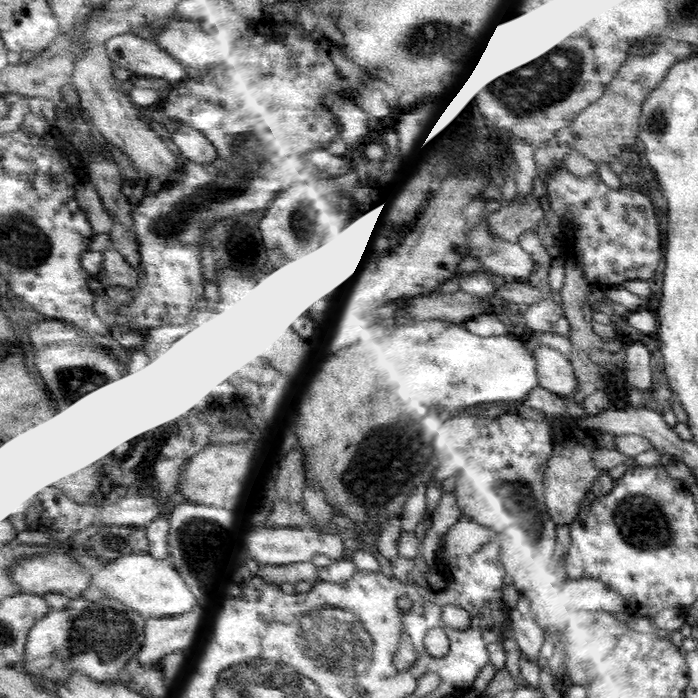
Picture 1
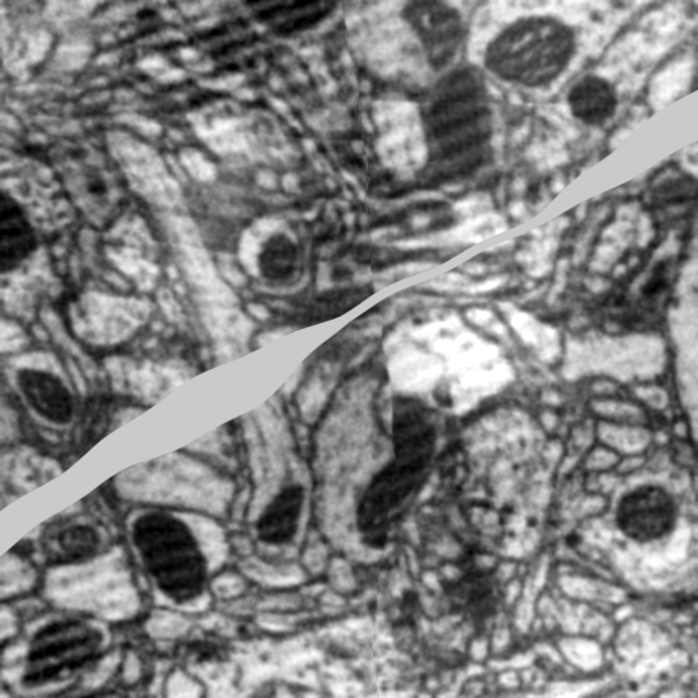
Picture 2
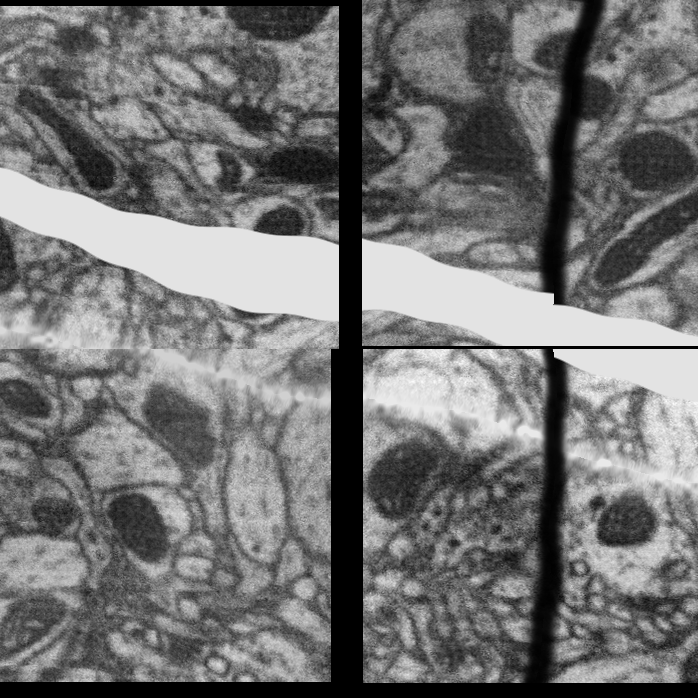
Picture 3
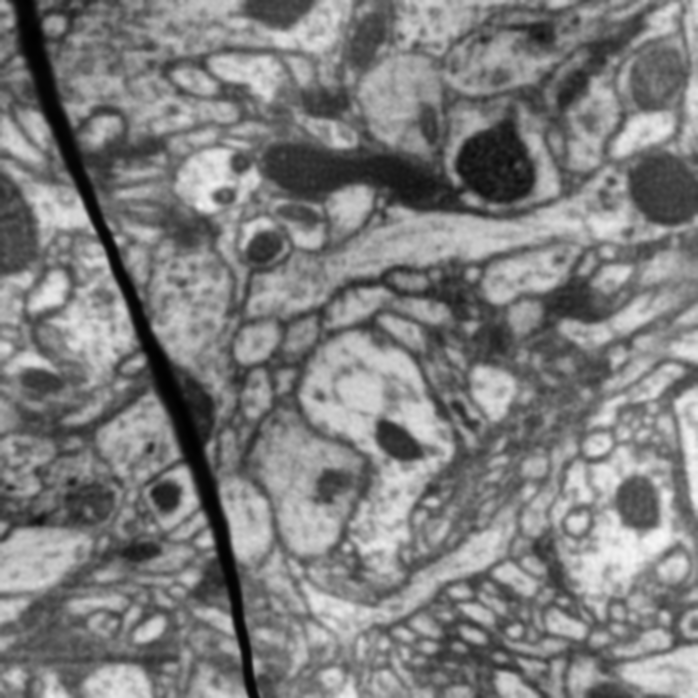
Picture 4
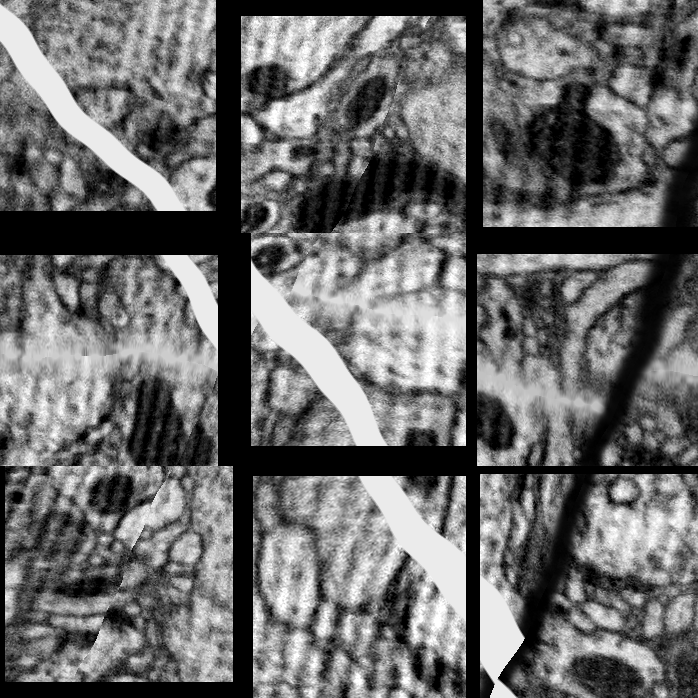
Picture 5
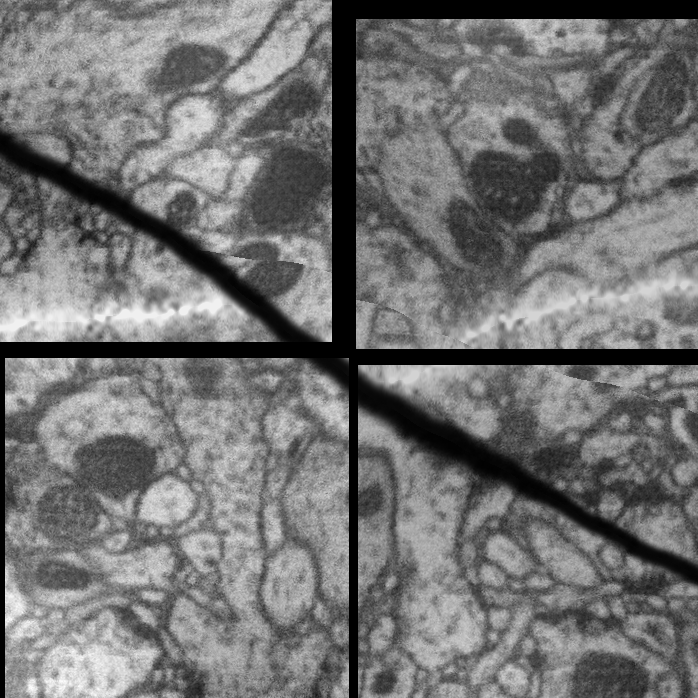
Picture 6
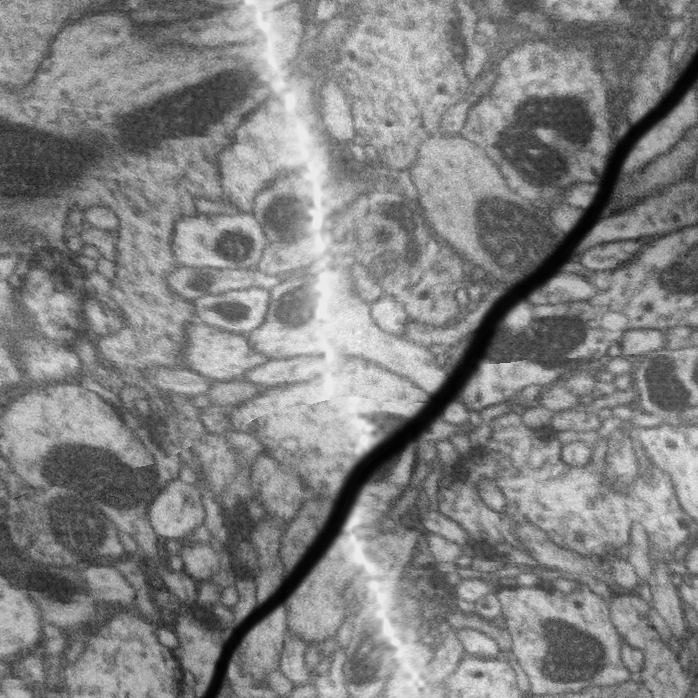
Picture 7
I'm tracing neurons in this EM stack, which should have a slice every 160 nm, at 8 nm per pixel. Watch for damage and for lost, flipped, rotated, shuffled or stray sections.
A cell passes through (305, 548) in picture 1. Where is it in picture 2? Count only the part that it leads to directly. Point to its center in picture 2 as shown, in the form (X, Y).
(290, 575)

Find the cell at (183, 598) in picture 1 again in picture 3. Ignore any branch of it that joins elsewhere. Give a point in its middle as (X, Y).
(46, 561)

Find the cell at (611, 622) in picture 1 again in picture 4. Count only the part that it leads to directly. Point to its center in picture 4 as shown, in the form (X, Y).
(558, 622)

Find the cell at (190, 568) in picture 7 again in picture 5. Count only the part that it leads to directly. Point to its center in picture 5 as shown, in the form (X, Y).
(189, 549)

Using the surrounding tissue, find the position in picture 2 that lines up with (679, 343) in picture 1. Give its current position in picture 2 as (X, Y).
(681, 328)

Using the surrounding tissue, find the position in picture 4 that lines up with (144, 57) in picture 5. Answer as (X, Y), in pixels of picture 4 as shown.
(113, 77)

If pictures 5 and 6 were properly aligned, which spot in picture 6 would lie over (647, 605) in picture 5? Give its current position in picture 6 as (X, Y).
(672, 608)

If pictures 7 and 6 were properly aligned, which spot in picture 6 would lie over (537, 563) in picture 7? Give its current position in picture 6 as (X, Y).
(567, 585)

